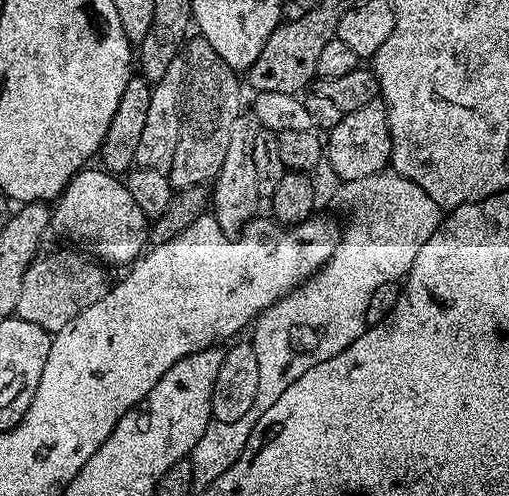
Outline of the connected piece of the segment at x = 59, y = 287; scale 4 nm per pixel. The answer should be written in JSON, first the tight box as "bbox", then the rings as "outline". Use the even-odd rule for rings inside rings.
{"bbox":[16,249,111,335],"outline":[[[73,249],[45,252],[38,252],[23,275],[16,316],[27,319],[27,323],[39,323],[39,327],[52,335],[67,327],[67,323],[71,323],[71,319],[75,319],[79,311],[87,311],[91,303],[99,303],[99,299],[106,297],[111,288],[111,280],[105,274],[106,266],[92,256],[84,257]]]}

